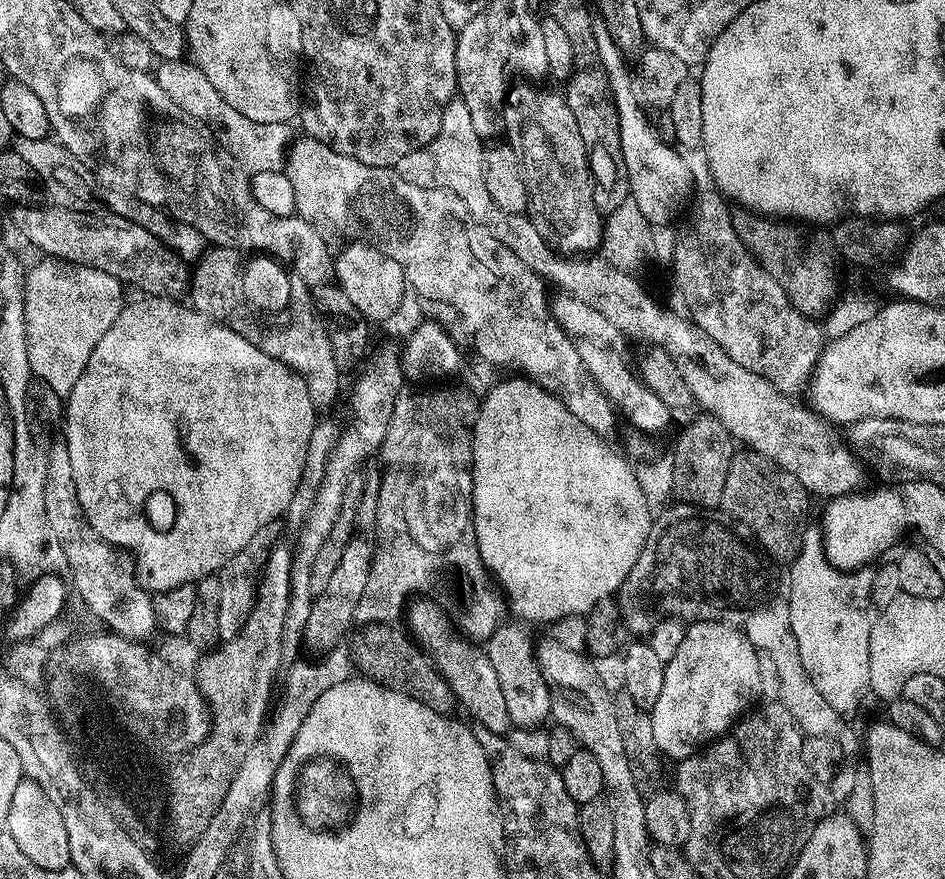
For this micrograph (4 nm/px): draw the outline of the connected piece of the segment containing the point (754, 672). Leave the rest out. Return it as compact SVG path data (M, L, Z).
M702 621L689 623L685 627L682 646L678 646L678 654L674 654L671 662L664 665L662 694L658 697L656 705L650 709L654 740L665 757L683 757L689 750L705 742L711 742L731 729L737 717L753 703L752 695L760 684L759 655L761 656L761 653L756 645L748 641L745 633L728 623Z

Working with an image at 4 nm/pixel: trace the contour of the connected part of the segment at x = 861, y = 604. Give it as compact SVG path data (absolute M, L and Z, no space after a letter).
M809 526L804 531L804 541L800 552L790 570L790 628L798 642L799 654L808 671L808 677L818 686L818 694L834 706L841 714L849 714L860 704L864 692L869 691L870 682L870 630L872 620L868 616L869 577L864 574L853 574L851 571L840 571L824 556L821 533Z

